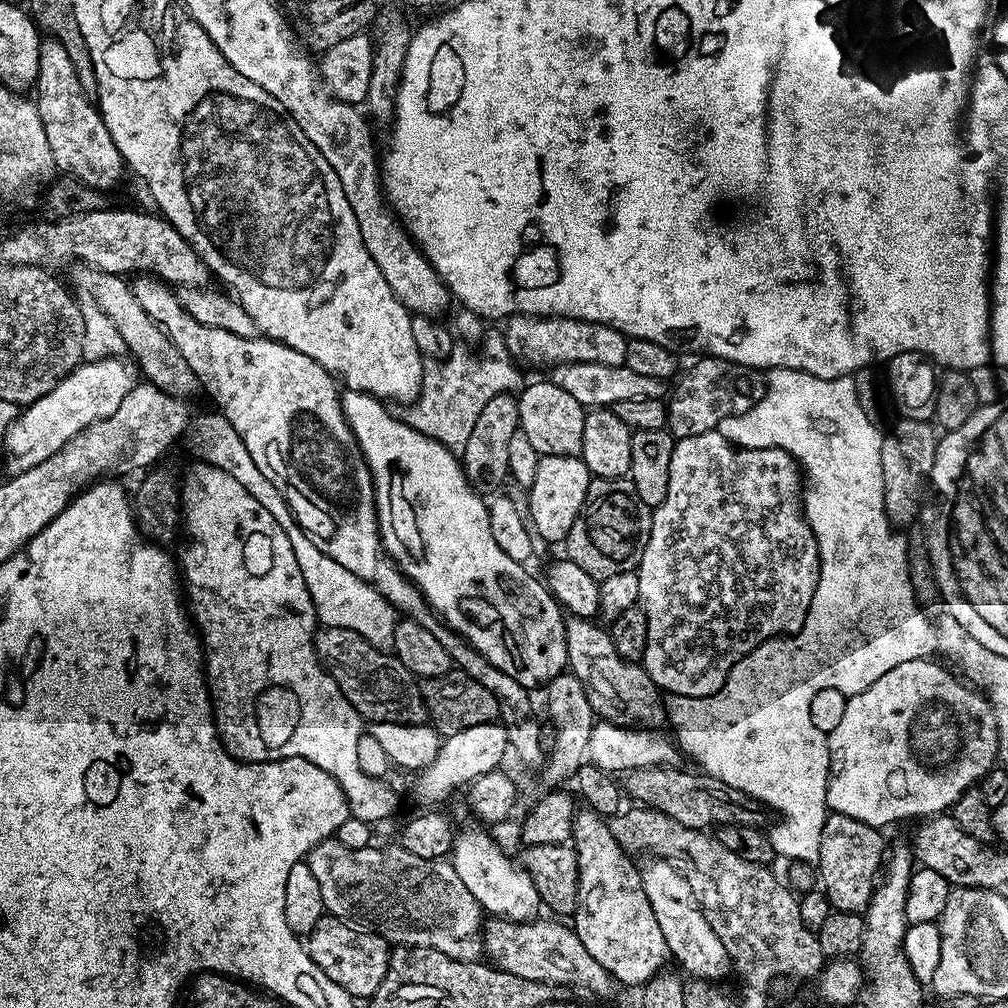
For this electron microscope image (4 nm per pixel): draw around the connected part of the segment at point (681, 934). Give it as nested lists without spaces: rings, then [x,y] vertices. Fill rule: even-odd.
[[[652,858],[647,862],[648,865],[640,868],[640,881],[646,890],[646,898],[650,898],[654,918],[658,918],[658,927],[666,938],[669,957],[673,961],[677,960],[688,971],[689,977],[713,982],[723,981],[723,976],[730,972],[726,946],[722,946],[718,934],[714,934],[710,922],[706,922],[706,914],[696,901],[687,876],[671,860]]]

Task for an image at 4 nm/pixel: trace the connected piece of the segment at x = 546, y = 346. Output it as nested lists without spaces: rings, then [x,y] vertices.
[[[509,316],[502,333],[509,354],[516,362],[525,364],[573,364],[574,362],[602,362],[602,366],[621,367],[626,362],[629,337],[605,324],[585,320],[571,320],[565,316]]]

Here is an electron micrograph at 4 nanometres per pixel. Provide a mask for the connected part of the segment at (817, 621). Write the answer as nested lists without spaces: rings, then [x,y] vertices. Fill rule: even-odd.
[[[793,368],[771,369],[766,376],[764,397],[746,414],[724,418],[718,430],[727,440],[732,441],[737,448],[758,448],[786,452],[792,457],[793,461],[798,462],[799,467],[806,473],[806,487],[802,492],[802,507],[804,509],[804,518],[812,527],[812,533],[820,551],[820,577],[818,578],[818,586],[814,590],[814,598],[810,602],[810,610],[806,614],[806,622],[799,625],[797,632],[800,633],[796,637],[780,634],[777,635],[775,640],[767,640],[754,650],[750,650],[750,654],[743,656],[732,667],[727,682],[713,696],[690,698],[689,696],[669,695],[663,701],[664,714],[667,723],[672,723],[672,728],[676,731],[676,736],[674,735],[675,743],[679,745],[687,757],[688,755],[693,756],[701,764],[699,767],[708,776],[718,778],[718,782],[726,782],[732,789],[745,793],[749,799],[758,801],[761,805],[766,804],[780,812],[783,817],[782,820],[768,830],[775,855],[780,858],[784,857],[785,860],[790,862],[814,866],[820,861],[822,830],[825,828],[828,817],[829,750],[827,733],[818,730],[810,719],[810,698],[814,698],[814,695],[818,694],[818,690],[826,690],[827,688],[838,690],[846,697],[862,694],[862,690],[874,686],[874,682],[878,682],[878,678],[882,678],[882,674],[894,670],[894,666],[902,666],[902,662],[907,660],[923,660],[935,657],[937,655],[935,652],[944,644],[944,636],[936,629],[935,622],[928,617],[931,615],[921,608],[919,602],[915,600],[914,590],[911,589],[910,574],[907,572],[907,542],[905,537],[888,521],[888,515],[884,509],[882,446],[884,445],[885,433],[881,431],[877,424],[870,422],[870,418],[866,418],[866,414],[858,402],[856,381],[852,376],[840,376],[836,380],[823,380]]]

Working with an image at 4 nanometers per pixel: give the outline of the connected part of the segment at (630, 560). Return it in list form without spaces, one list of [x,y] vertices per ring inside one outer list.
[[[593,479],[586,490],[586,502],[570,526],[566,541],[567,559],[573,560],[590,578],[602,581],[613,574],[626,574],[639,569],[642,554],[652,529],[653,509],[638,498],[631,479],[598,480]]]

